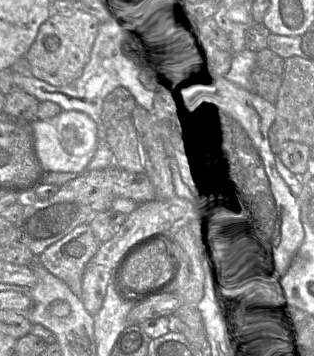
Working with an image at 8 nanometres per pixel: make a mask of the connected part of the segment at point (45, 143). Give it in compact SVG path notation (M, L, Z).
M75 110L62 111L48 120L36 119L29 128L42 171L83 173L95 155L97 125L87 114Z

